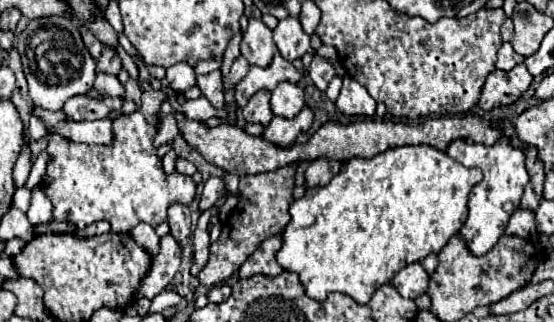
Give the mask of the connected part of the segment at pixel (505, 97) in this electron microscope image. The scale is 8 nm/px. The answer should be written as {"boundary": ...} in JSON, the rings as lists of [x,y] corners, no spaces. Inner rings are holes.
{"boundary":[[[517,64],[513,70],[495,70],[487,76],[479,106],[483,110],[493,110],[497,106],[513,104],[533,82],[525,64]]]}

